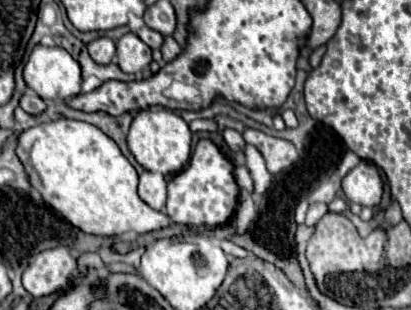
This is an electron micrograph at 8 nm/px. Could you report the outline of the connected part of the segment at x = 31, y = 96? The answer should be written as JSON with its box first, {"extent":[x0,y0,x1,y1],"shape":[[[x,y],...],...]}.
{"extent":[19,91,47,117],"shape":[[[31,91],[31,93],[25,93],[25,95],[21,97],[21,103],[19,103],[19,105],[21,105],[23,111],[27,111],[27,113],[33,115],[33,117],[37,117],[39,113],[43,113],[45,107],[47,107],[45,101],[43,101],[41,97],[37,97],[33,91]]]}

